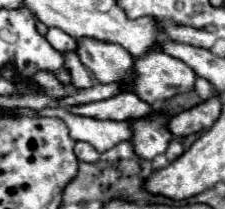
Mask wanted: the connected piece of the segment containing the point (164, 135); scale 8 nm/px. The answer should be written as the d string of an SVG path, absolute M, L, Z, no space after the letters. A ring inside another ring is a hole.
M151 112L143 118L129 120L133 132L129 142L139 158L153 160L167 150L167 144L175 138L169 130L169 120L171 116L165 112Z

